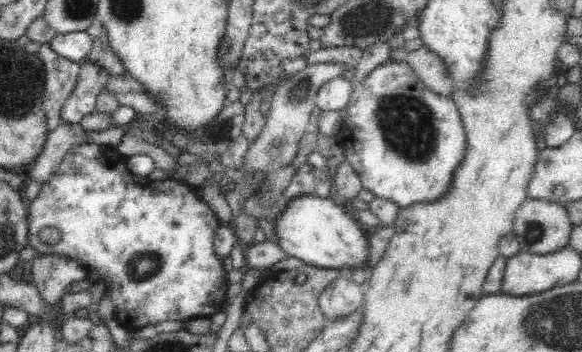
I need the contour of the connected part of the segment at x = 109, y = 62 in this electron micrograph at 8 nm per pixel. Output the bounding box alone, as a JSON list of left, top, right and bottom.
[79,21,126,78]

